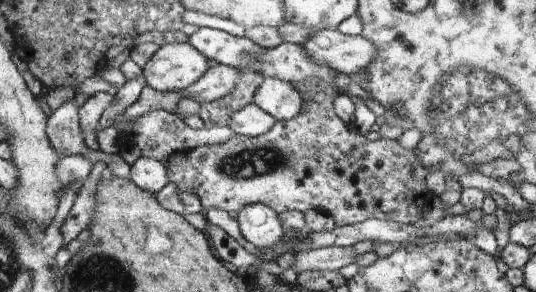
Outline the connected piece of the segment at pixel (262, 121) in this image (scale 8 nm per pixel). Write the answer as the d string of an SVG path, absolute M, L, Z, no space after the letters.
M255 103L244 106L242 110L234 112L229 119L229 127L238 135L248 137L262 136L276 126L277 120L267 114Z

